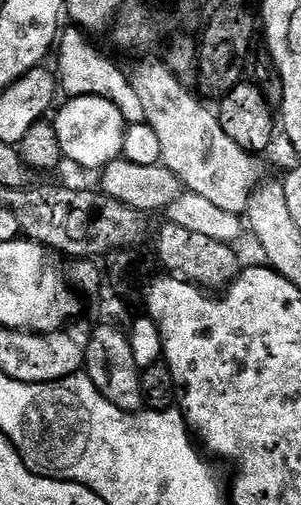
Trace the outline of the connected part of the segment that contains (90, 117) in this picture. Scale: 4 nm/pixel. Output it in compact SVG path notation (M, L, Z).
M81 95L75 99L67 98L62 108L57 108L52 122L56 129L56 137L60 137L60 149L67 160L70 159L78 167L87 167L97 172L106 167L123 154L127 122L125 117L104 97Z

